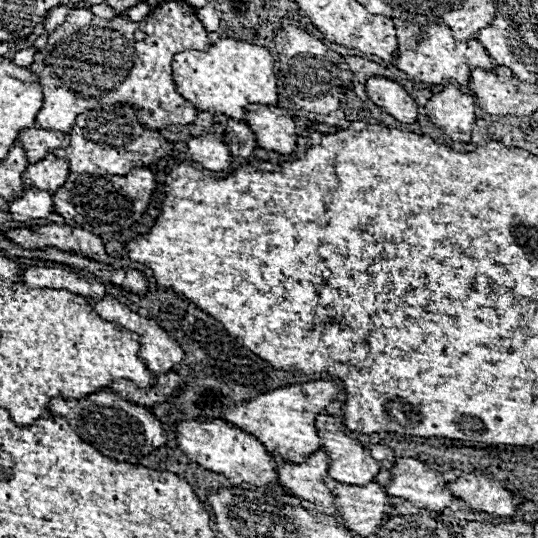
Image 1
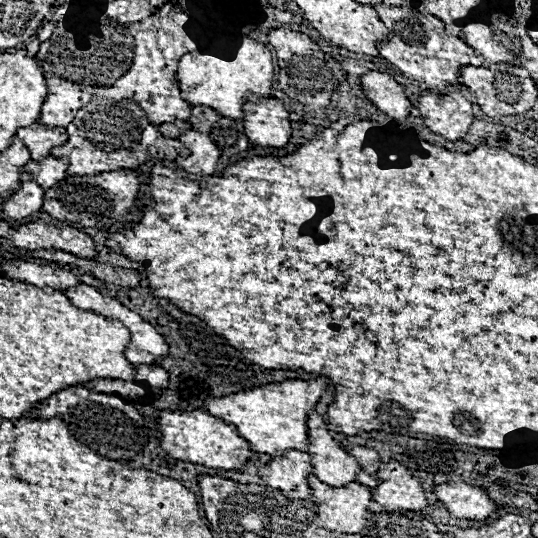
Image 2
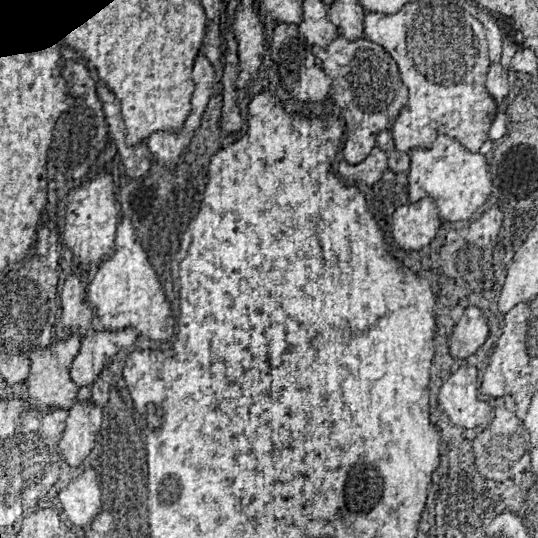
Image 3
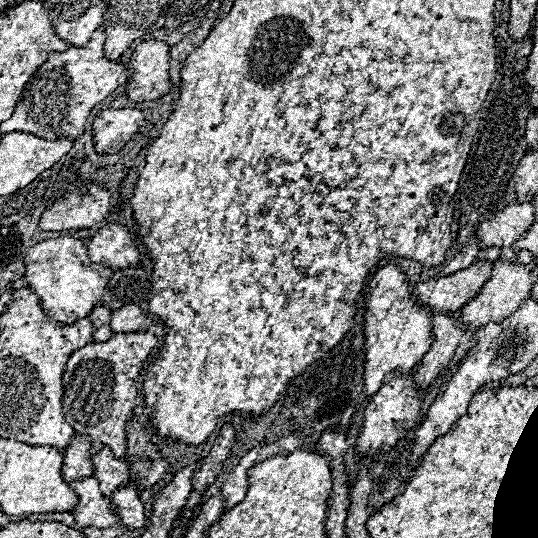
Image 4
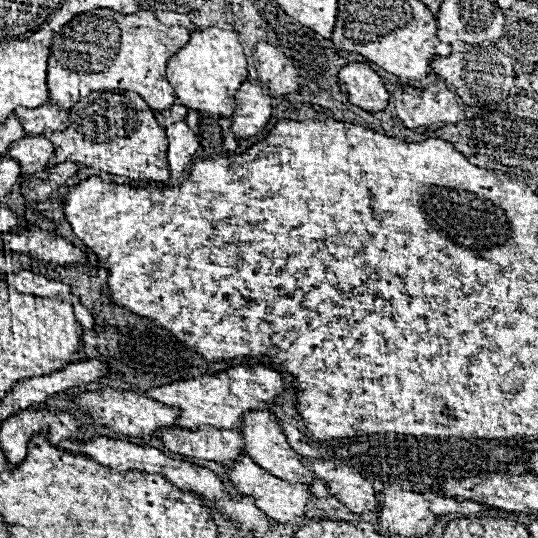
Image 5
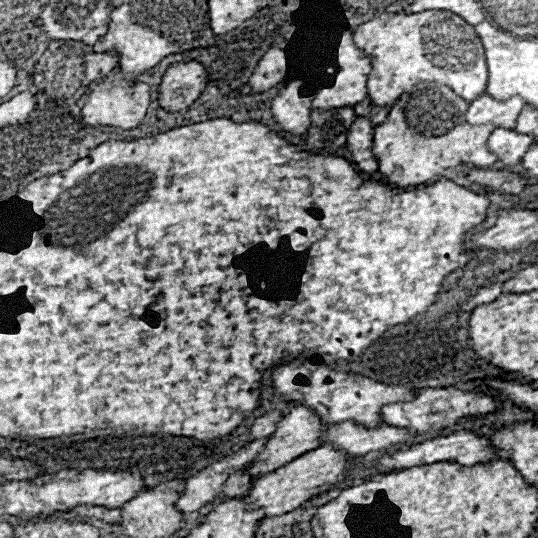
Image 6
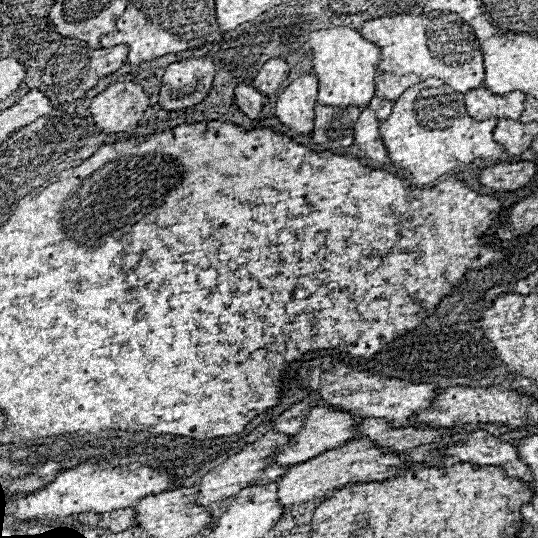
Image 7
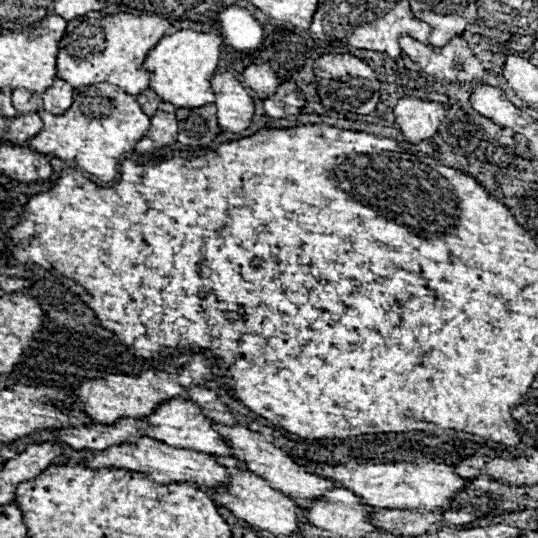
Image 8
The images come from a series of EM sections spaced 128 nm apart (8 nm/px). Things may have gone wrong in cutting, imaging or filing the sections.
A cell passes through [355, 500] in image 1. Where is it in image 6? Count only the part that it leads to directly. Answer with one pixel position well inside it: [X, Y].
[285, 490]

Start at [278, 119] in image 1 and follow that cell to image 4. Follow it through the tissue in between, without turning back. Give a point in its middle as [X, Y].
[113, 245]

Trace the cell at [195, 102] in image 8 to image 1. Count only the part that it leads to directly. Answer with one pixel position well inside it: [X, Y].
[230, 75]

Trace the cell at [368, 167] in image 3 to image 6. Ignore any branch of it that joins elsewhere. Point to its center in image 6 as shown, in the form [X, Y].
[359, 139]

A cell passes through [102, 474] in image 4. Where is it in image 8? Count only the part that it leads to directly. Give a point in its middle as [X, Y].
[22, 129]

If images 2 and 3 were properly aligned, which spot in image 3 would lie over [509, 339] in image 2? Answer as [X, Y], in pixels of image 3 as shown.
[257, 519]

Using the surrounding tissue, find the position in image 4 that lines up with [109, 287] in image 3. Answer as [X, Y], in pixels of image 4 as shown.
[420, 325]

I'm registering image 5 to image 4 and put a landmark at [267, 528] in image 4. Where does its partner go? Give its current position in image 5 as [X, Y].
[16, 326]

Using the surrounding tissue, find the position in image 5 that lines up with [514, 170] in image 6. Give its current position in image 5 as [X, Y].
[23, 170]

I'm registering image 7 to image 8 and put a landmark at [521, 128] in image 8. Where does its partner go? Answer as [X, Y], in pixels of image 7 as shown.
[16, 128]

